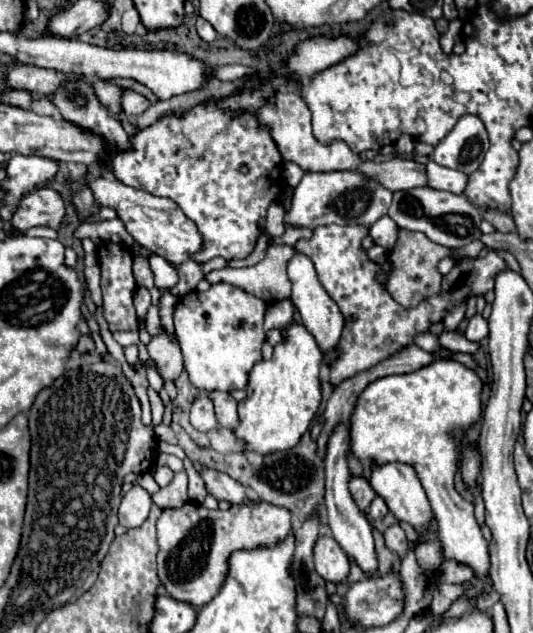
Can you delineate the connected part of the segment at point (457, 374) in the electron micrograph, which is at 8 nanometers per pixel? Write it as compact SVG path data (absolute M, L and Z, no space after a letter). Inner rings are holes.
M436 360L436 362L432 362L432 364L428 364L428 366L424 366L424 368L420 368L420 370L416 370L416 372L410 372L410 374L400 374L400 376L384 376L384 378L380 378L380 380L374 380L374 382L372 382L372 384L368 384L368 388L364 388L364 392L362 392L362 394L360 394L360 396L358 396L358 400L356 400L356 406L354 406L354 414L352 414L352 416L350 416L350 452L352 452L352 454L354 454L354 458L358 458L358 460L368 460L368 462L370 462L370 464L372 464L372 466L384 466L384 464L388 464L388 462L402 462L402 464L410 464L410 466L412 466L412 468L414 468L414 472L416 472L416 476L418 476L418 480L420 480L420 484L422 484L422 488L424 488L424 492L426 492L426 496L428 496L428 500L430 500L430 506L432 506L432 510L434 510L434 518L436 518L436 520L438 520L438 538L440 538L440 542L442 542L442 546L444 546L444 556L452 556L452 558L454 558L454 560L458 560L458 562L462 562L462 564L466 564L466 566L470 566L470 568L472 568L472 570L474 570L474 576L478 576L478 578L486 578L486 580L488 580L488 568L490 568L490 560L488 560L488 544L486 544L486 540L484 540L484 536L482 536L482 532L480 532L480 526L478 526L478 522L476 522L476 518L474 518L474 504L472 504L472 502L466 502L466 500L464 500L464 498L463 498L463 497L462 497L462 496L461 496L461 495L460 495L460 494L458 494L458 492L456 492L456 488L454 488L454 476L456 476L456 470L460 470L460 460L459 460L459 461L458 461L458 464L456 464L456 440L452 440L452 432L464 432L464 434L466 434L466 436L465 436L465 442L468 442L468 443L472 443L472 444L477 444L477 442L478 442L478 439L479 439L479 435L480 435L480 431L481 431L481 426L482 426L482 421L483 421L483 413L484 413L484 410L485 410L485 407L486 407L486 404L487 404L487 402L488 402L488 400L489 400L489 397L490 397L490 394L491 394L491 389L490 389L490 386L489 386L489 385L487 385L487 384L485 384L485 385L484 385L484 386L483 386L483 389L482 389L482 380L480 380L480 378L478 378L478 376L476 376L476 374L474 374L474 372L472 372L472 370L468 370L468 368L466 368L466 366L462 366L462 364L458 364L458 362L456 362L456 360ZM480 392L482 392L482 394L481 394L481 403L482 403L482 415L481 415L481 418L480 418ZM478 418L480 418L480 420L479 420L479 421L478 421L478 422L477 422L477 423L476 423L476 424L475 424L475 425L473 425L473 426L472 426L472 424L474 424L474 422L476 422L476 420L478 420Z

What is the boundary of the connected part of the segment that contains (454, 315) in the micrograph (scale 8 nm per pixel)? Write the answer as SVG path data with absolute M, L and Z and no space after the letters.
M460 304L456 306L446 318L444 318L444 330L456 330L456 326L462 322L464 318L464 310L466 310L466 304Z

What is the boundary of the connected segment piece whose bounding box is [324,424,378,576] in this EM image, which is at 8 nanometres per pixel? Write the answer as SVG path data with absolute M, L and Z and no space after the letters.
M340 424L336 432L332 434L332 440L328 440L328 452L324 458L326 464L326 496L324 496L324 506L326 506L326 522L330 526L330 532L334 540L342 546L342 550L366 572L366 574L376 574L378 572L378 556L374 550L374 536L370 522L366 516L356 508L356 502L352 500L348 492L348 482L350 482L350 472L346 464L346 452L348 452L348 424Z

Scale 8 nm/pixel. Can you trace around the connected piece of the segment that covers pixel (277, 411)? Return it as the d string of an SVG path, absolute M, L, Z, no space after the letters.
M290 322L286 328L282 328L282 338L284 340L274 346L272 358L262 360L252 368L248 398L238 402L240 424L234 434L248 444L248 452L268 454L294 448L308 430L322 400L318 372L324 354L314 336L304 324Z

